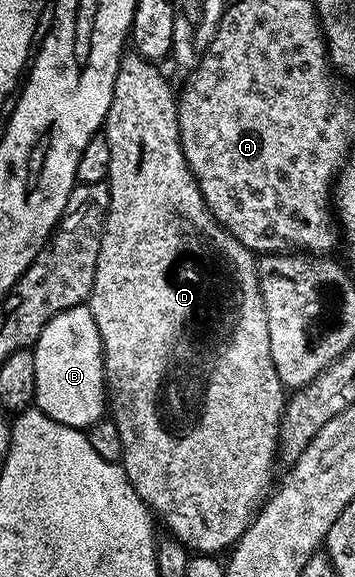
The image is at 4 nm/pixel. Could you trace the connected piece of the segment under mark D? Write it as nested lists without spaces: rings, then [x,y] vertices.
[[[128,50],[121,57],[117,77],[113,81],[113,97],[109,101],[109,113],[101,128],[109,141],[109,173],[105,180],[109,193],[107,214],[102,220],[103,236],[99,239],[97,273],[93,277],[93,289],[85,306],[97,321],[103,345],[103,382],[107,389],[110,422],[121,429],[123,457],[121,466],[127,480],[136,493],[156,516],[163,518],[170,534],[184,547],[195,553],[215,555],[234,547],[244,535],[252,519],[264,502],[263,490],[271,483],[271,470],[277,464],[280,450],[279,428],[285,404],[285,388],[277,377],[273,365],[273,353],[269,351],[269,325],[265,317],[265,305],[259,288],[259,268],[256,252],[226,230],[207,207],[201,189],[186,163],[185,153],[179,144],[177,91],[158,71],[152,60]]]

